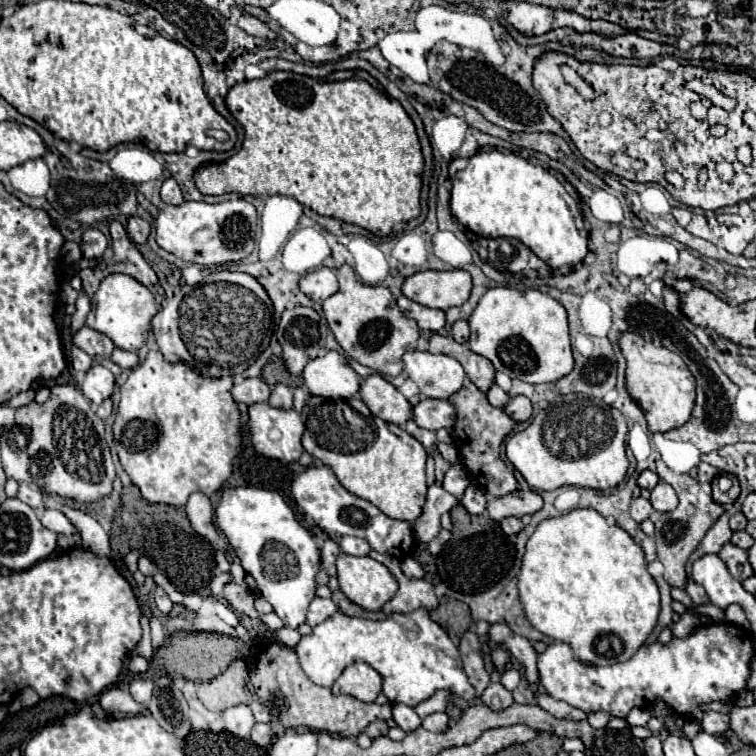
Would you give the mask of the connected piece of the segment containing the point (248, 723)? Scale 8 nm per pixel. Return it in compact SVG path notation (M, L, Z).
M236 705L236 707L230 707L224 711L226 731L234 733L236 737L250 739L250 731L252 731L254 723L256 721L254 721L254 715L248 705Z

